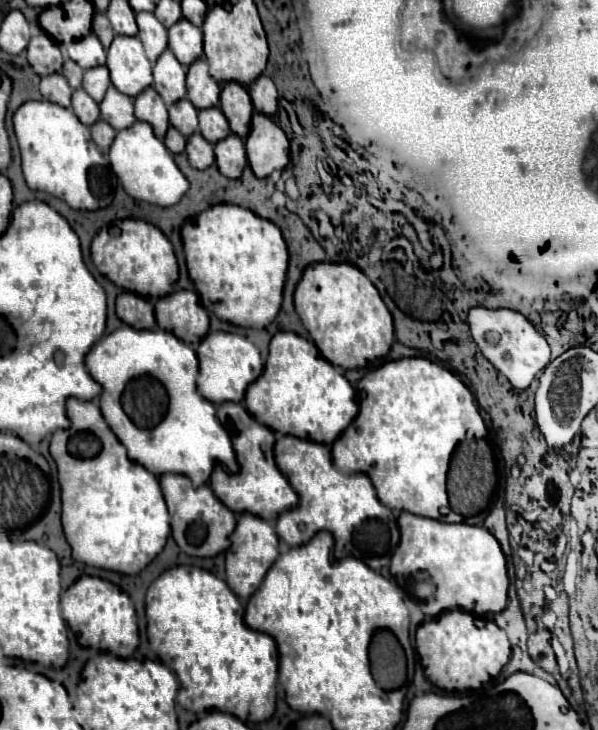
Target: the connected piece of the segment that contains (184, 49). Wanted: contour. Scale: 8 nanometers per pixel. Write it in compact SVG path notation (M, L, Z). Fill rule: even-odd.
M180 19L168 29L168 49L184 67L192 65L204 53L202 31L186 19Z

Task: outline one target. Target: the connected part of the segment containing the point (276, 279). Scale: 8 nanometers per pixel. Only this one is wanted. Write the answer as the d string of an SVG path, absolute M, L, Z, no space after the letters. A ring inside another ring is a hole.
M214 205L196 215L194 221L190 219L184 223L182 241L188 275L208 311L212 311L218 319L240 327L266 327L274 321L282 305L282 291L288 271L288 249L280 229L274 223L238 205Z

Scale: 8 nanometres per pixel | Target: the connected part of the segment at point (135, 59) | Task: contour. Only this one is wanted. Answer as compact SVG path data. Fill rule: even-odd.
M116 35L108 49L106 67L112 85L128 97L136 97L152 85L152 65L138 37Z

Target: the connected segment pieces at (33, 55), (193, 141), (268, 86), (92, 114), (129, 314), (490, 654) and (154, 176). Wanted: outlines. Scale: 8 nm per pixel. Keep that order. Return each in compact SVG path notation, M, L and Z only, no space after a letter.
M46 33L32 37L26 53L28 53L28 61L30 61L32 69L40 77L62 71L62 65L64 65L62 51L58 49L58 45Z
M198 131L188 137L188 141L186 141L186 153L188 153L190 165L196 167L196 169L208 169L216 161L214 145L208 143Z
M260 75L260 79L256 79L256 83L252 83L252 87L248 87L248 93L250 93L254 109L258 113L264 113L264 115L274 115L276 113L278 91L276 91L276 85L272 83L270 77Z
M84 89L72 93L72 111L86 127L92 127L100 119L100 105Z
M124 291L124 293L118 295L116 315L126 325L130 325L134 329L152 329L152 327L156 327L154 307L146 299L142 299L142 297L138 297L130 291Z
M446 611L438 619L422 623L416 631L416 649L428 681L446 691L480 689L500 673L512 653L508 637L492 619L478 625L476 617L464 611Z
M136 121L132 127L118 131L116 143L112 143L110 147L110 165L112 171L120 177L120 183L126 193L140 201L170 207L178 203L188 189L188 181L176 167L172 153L160 139L156 139L152 127L144 121Z

